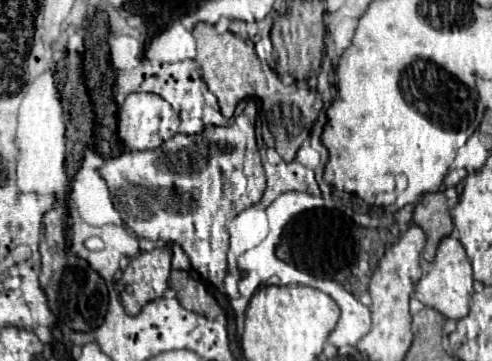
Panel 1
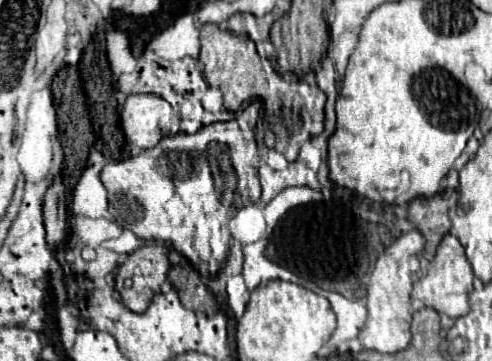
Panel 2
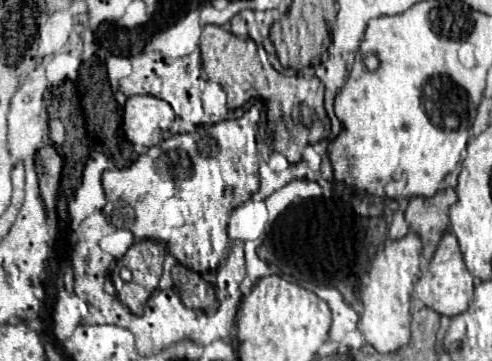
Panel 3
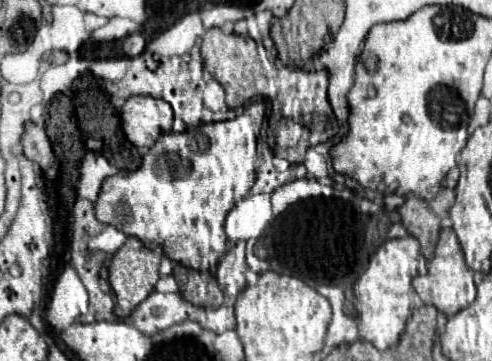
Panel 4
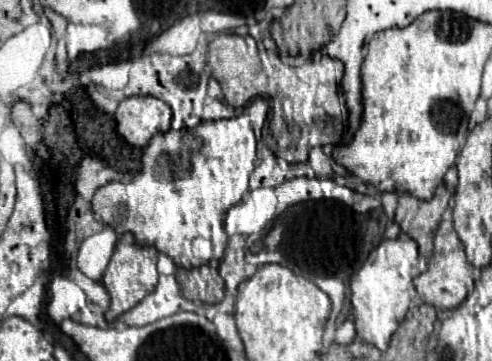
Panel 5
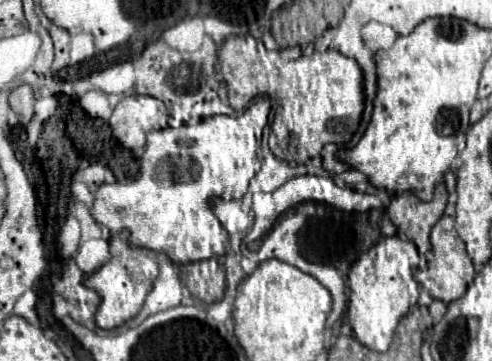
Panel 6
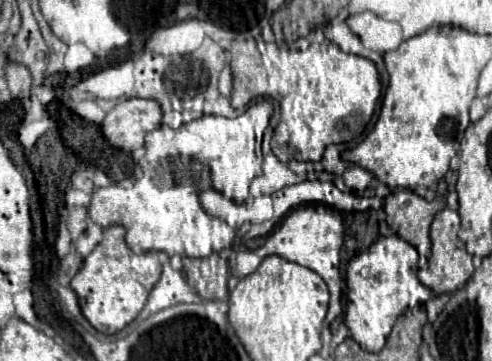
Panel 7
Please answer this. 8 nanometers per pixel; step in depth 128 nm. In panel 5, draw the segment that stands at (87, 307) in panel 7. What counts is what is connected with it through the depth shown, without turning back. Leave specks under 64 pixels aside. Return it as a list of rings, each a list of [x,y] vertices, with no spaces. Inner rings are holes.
[[[124,240],[116,244],[112,260],[102,278],[102,284],[110,294],[110,308],[106,310],[106,322],[114,322],[120,314],[126,314],[128,310],[132,310],[146,294],[152,292],[152,288],[158,282],[156,260],[158,260],[158,252],[154,246],[138,246]]]

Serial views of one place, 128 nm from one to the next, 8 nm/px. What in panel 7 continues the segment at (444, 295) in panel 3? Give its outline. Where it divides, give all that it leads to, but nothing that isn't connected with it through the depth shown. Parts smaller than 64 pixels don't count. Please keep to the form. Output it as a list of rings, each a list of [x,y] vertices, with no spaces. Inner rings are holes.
[[[444,208],[442,212],[436,214],[430,228],[430,240],[432,240],[432,252],[428,258],[430,274],[420,274],[420,282],[426,284],[434,294],[456,292],[456,288],[462,288],[475,271],[472,256],[468,254],[464,242],[458,238],[458,230],[460,230],[460,214],[456,210]]]

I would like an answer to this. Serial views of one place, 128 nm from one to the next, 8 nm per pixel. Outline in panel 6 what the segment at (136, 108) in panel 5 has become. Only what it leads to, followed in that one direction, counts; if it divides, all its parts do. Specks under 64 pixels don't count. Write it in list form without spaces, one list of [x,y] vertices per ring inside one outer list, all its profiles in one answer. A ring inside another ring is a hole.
[[[126,96],[114,108],[110,118],[112,134],[122,142],[124,148],[142,148],[150,130],[168,126],[166,106],[152,96]]]

